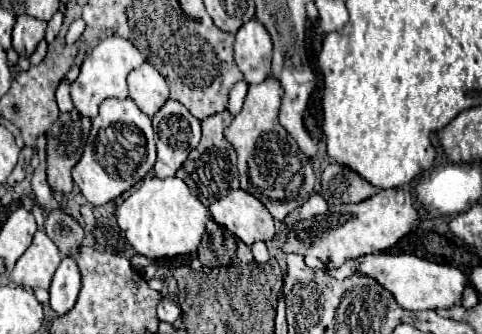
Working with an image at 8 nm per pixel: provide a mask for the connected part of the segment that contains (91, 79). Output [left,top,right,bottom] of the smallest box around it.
[71,36,145,118]

